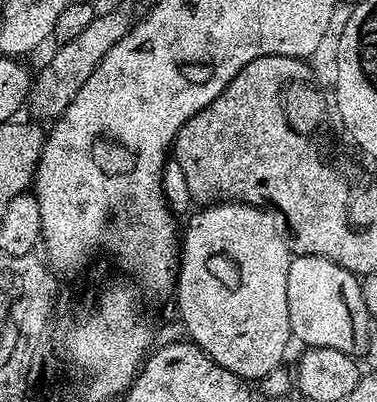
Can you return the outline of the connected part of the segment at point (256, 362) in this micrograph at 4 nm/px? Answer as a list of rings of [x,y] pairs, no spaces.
[[[221,201],[199,208],[200,212],[188,223],[188,228],[183,228],[182,242],[180,245],[180,265],[176,273],[174,284],[174,296],[176,295],[176,311],[188,330],[187,338],[197,343],[212,358],[218,361],[230,373],[240,376],[245,381],[259,381],[270,373],[270,369],[281,366],[285,362],[284,354],[288,351],[288,342],[293,342],[294,336],[290,329],[290,309],[286,305],[286,273],[290,269],[294,258],[290,250],[290,235],[286,230],[283,215],[264,205],[253,205],[251,203],[237,203],[235,201]]]

